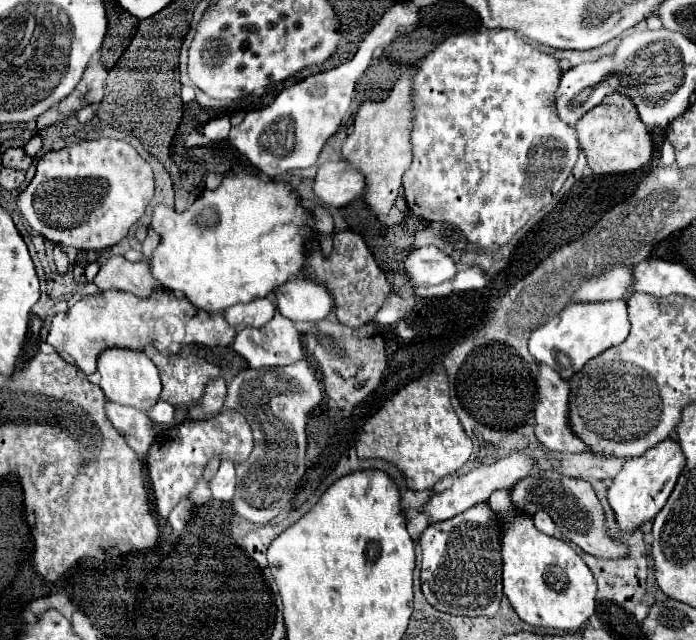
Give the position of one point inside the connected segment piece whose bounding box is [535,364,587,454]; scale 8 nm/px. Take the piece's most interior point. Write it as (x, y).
(552, 429)

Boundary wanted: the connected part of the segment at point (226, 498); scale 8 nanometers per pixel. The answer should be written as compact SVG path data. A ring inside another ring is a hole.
M221 462L219 472L215 474L215 478L209 484L213 498L221 500L221 502L231 502L233 494L235 494L235 466L231 462Z

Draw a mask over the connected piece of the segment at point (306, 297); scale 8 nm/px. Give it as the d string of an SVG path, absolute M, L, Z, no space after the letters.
M287 280L283 286L273 290L273 296L277 310L293 322L323 320L333 308L329 292L307 280Z

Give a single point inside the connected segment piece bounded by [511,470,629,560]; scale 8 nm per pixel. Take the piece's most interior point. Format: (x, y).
(573, 504)

